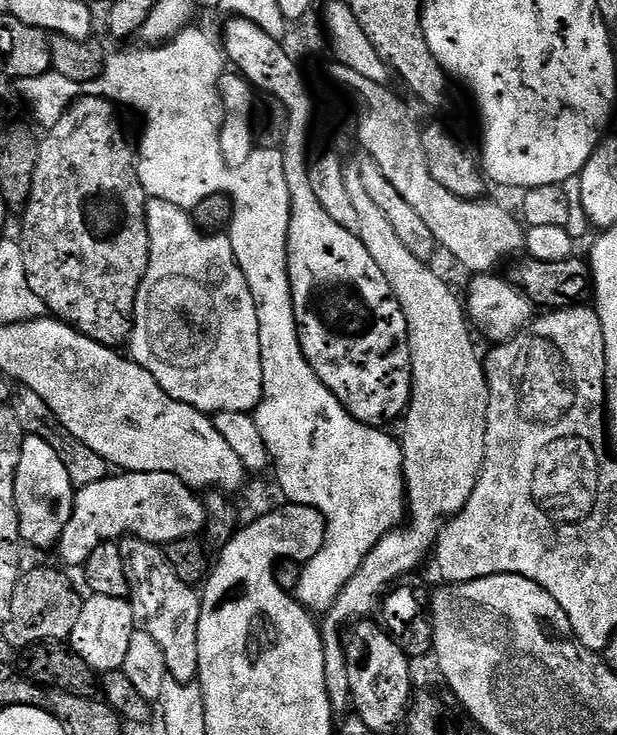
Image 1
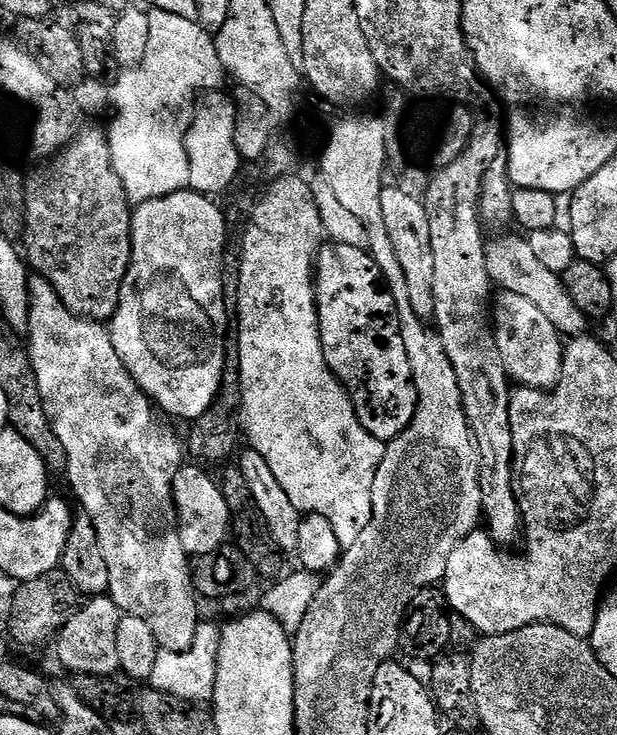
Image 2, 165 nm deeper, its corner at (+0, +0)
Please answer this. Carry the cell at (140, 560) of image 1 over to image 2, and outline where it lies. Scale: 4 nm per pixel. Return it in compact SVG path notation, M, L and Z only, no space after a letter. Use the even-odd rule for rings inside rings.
M33 275L28 282L28 293L32 299L32 309L28 315L28 330L26 333L26 343L28 345L28 357L32 360L32 365L36 371L36 381L40 397L44 402L46 420L52 423L52 432L56 435L61 446L64 447L64 458L68 462L68 484L72 487L72 492L76 495L76 500L81 504L83 515L88 516L94 522L98 530L98 540L102 550L106 554L106 566L110 569L110 586L107 595L119 606L121 613L137 616L154 630L156 643L160 645L165 652L186 652L196 637L196 629L202 623L200 612L196 609L198 597L196 590L192 586L192 565L188 551L182 546L180 537L180 523L176 517L176 503L174 502L174 478L185 467L186 457L185 449L178 441L172 437L172 432L166 425L160 421L161 413L154 407L153 401L148 399L147 394L134 383L131 376L128 375L126 366L114 350L111 331L103 323L95 320L88 320L85 316L76 316L68 307L58 298L58 294L46 282L46 278Z

